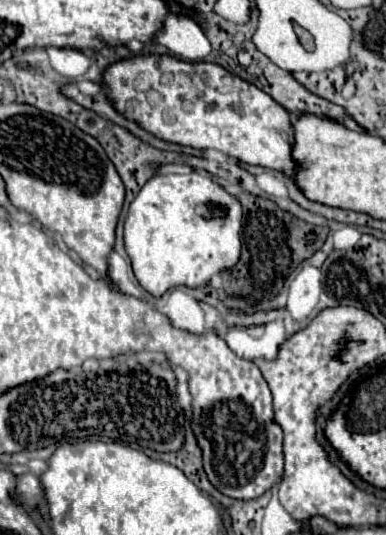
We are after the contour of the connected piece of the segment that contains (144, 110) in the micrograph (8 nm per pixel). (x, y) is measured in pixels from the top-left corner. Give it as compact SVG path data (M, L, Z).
M140 55L110 63L104 69L102 83L108 89L108 101L112 103L112 107L128 121L138 123L144 131L152 133L158 139L194 147L200 151L216 149L242 163L260 165L282 173L290 173L294 169L294 163L290 159L290 147L294 143L290 113L274 103L270 95L232 75L218 63L190 63L172 55Z

